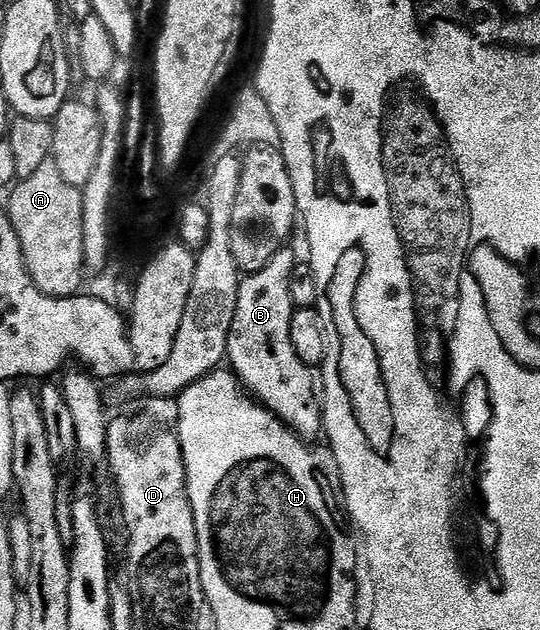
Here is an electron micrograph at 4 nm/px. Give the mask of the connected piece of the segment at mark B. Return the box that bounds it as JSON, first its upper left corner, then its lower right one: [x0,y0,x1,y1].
[226,246,323,441]

